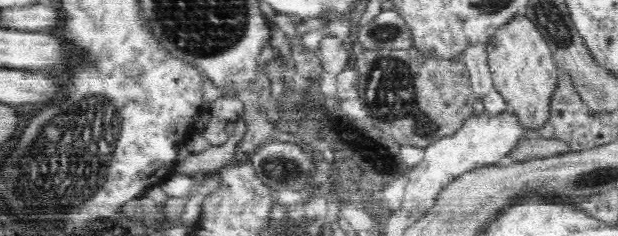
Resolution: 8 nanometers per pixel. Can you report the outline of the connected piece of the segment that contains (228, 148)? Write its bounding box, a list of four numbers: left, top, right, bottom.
[173,119,247,176]

